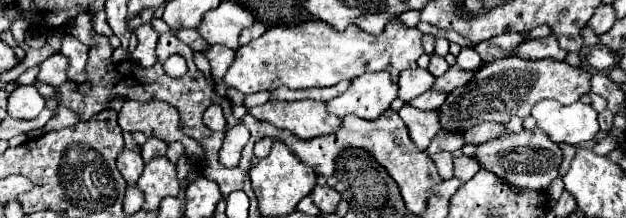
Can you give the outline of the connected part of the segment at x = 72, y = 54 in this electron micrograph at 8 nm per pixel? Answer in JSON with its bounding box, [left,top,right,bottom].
[61,34,89,82]

